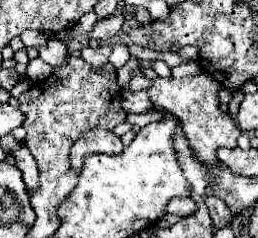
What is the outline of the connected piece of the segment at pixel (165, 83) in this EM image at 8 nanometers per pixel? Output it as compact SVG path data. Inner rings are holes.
M202 72L198 76L184 76L184 78L154 78L152 86L148 88L148 96L154 106L162 108L168 114L174 114L184 128L186 138L190 140L190 146L194 148L196 156L210 168L210 164L218 164L216 150L220 146L224 148L236 148L236 140L242 134L236 126L236 120L220 110L220 98L218 98L220 82L214 80L210 74Z

